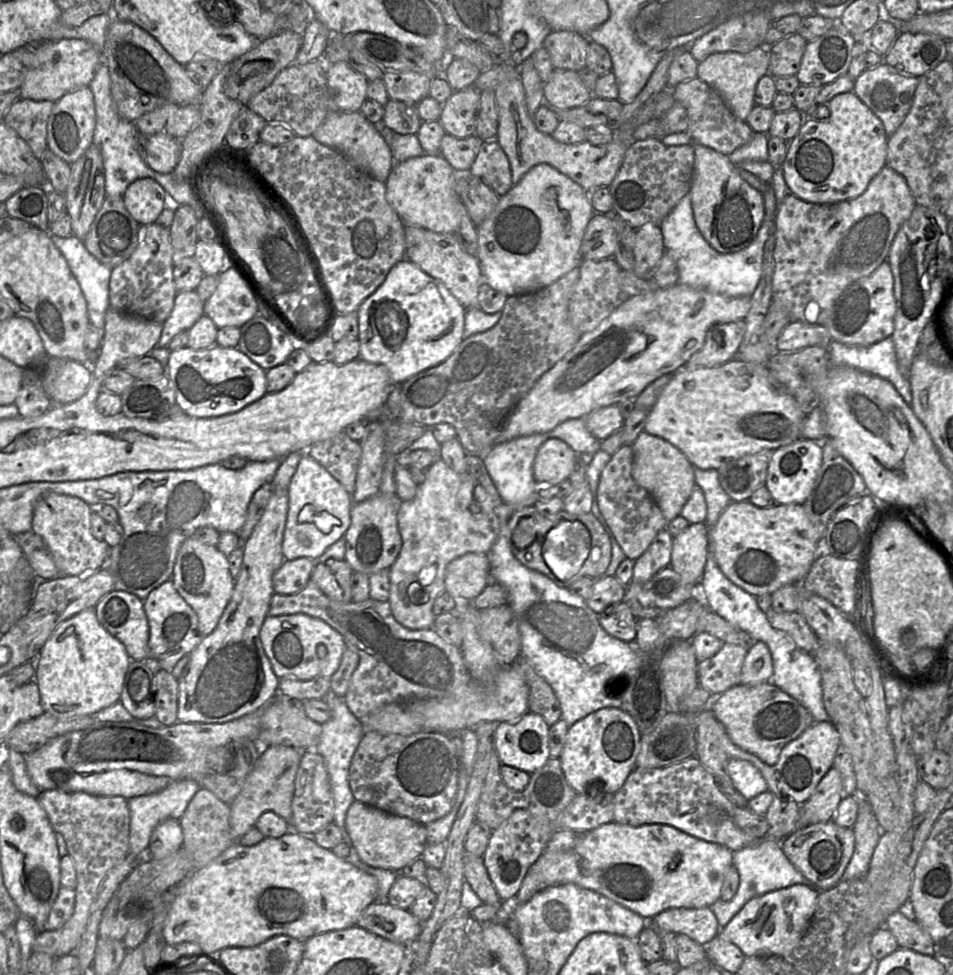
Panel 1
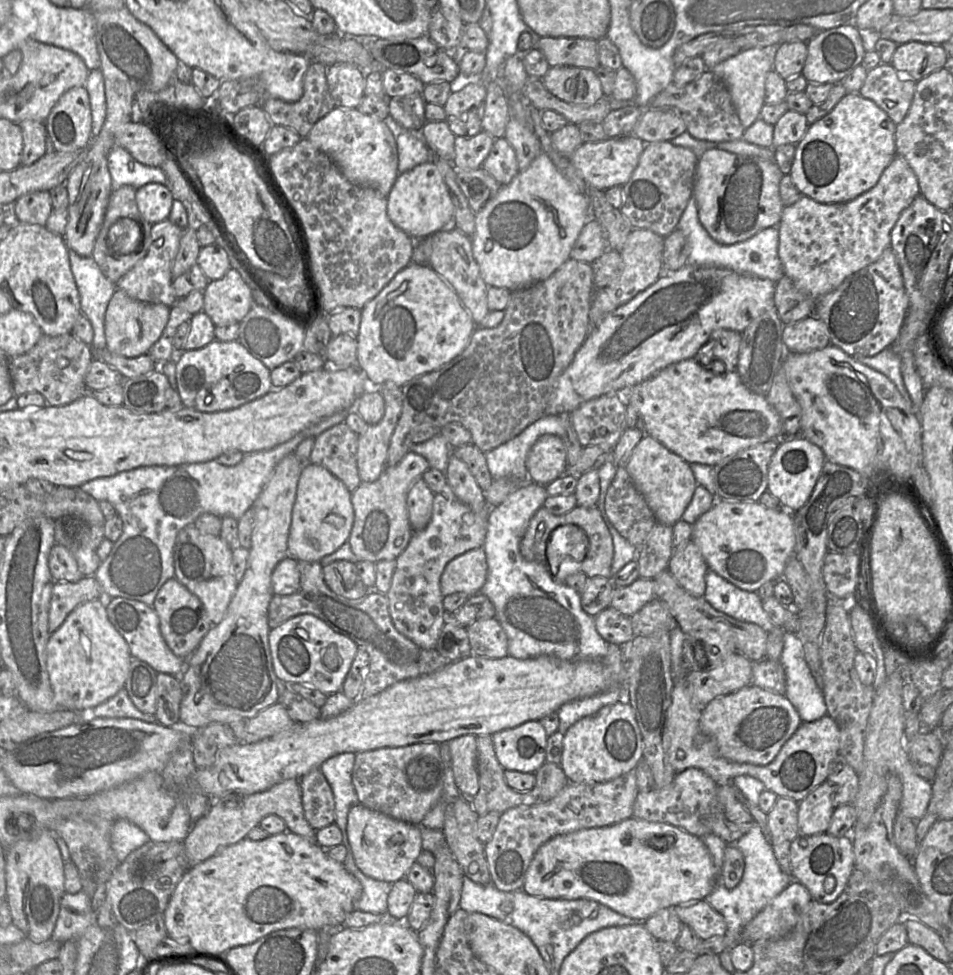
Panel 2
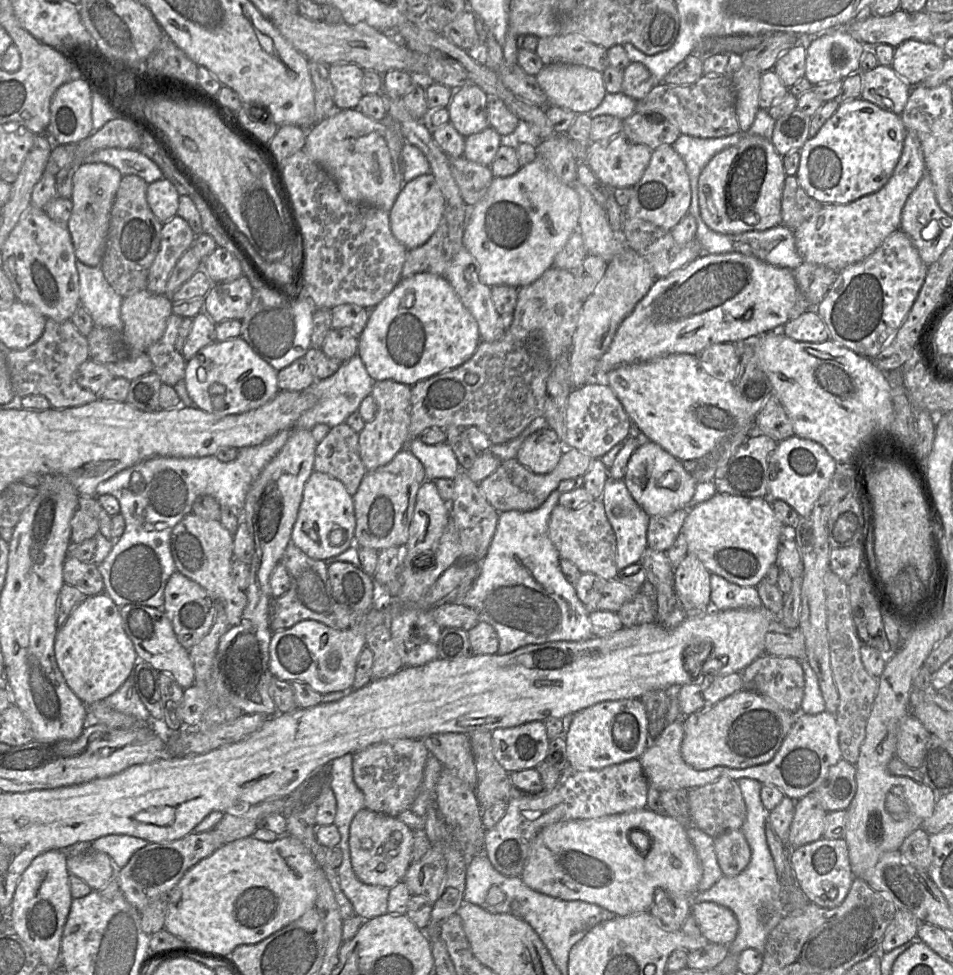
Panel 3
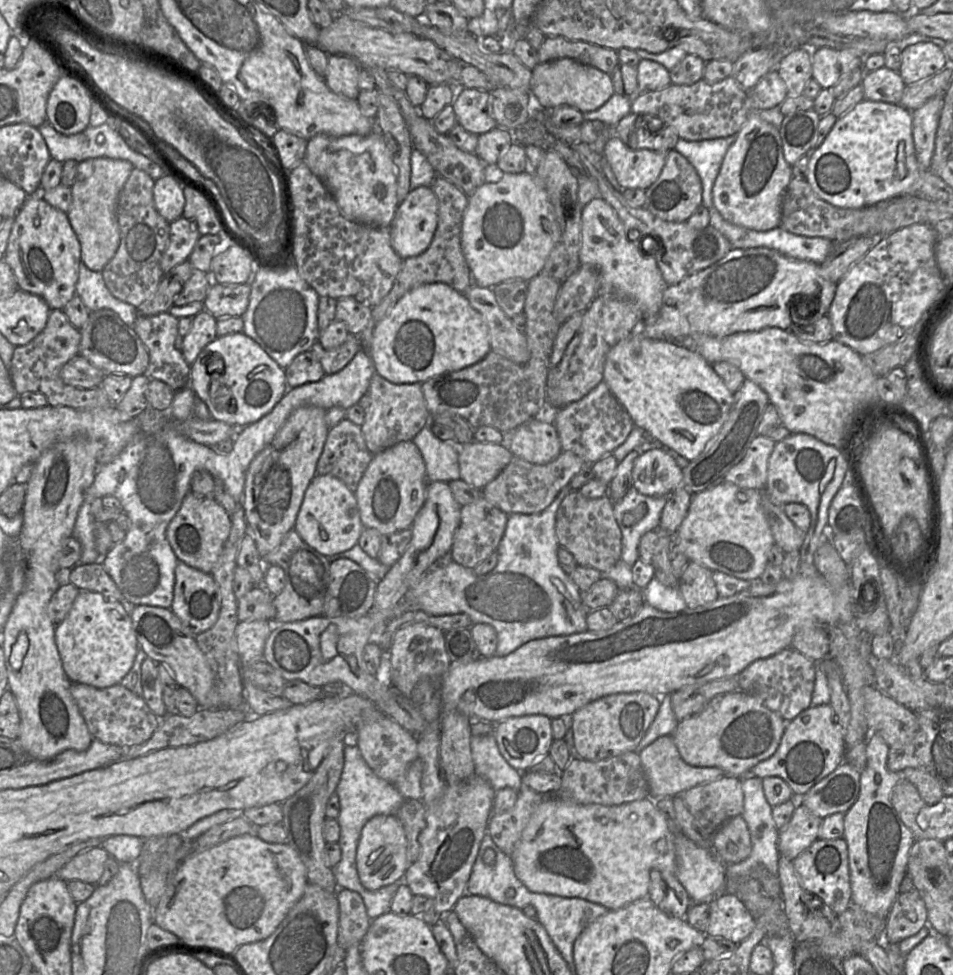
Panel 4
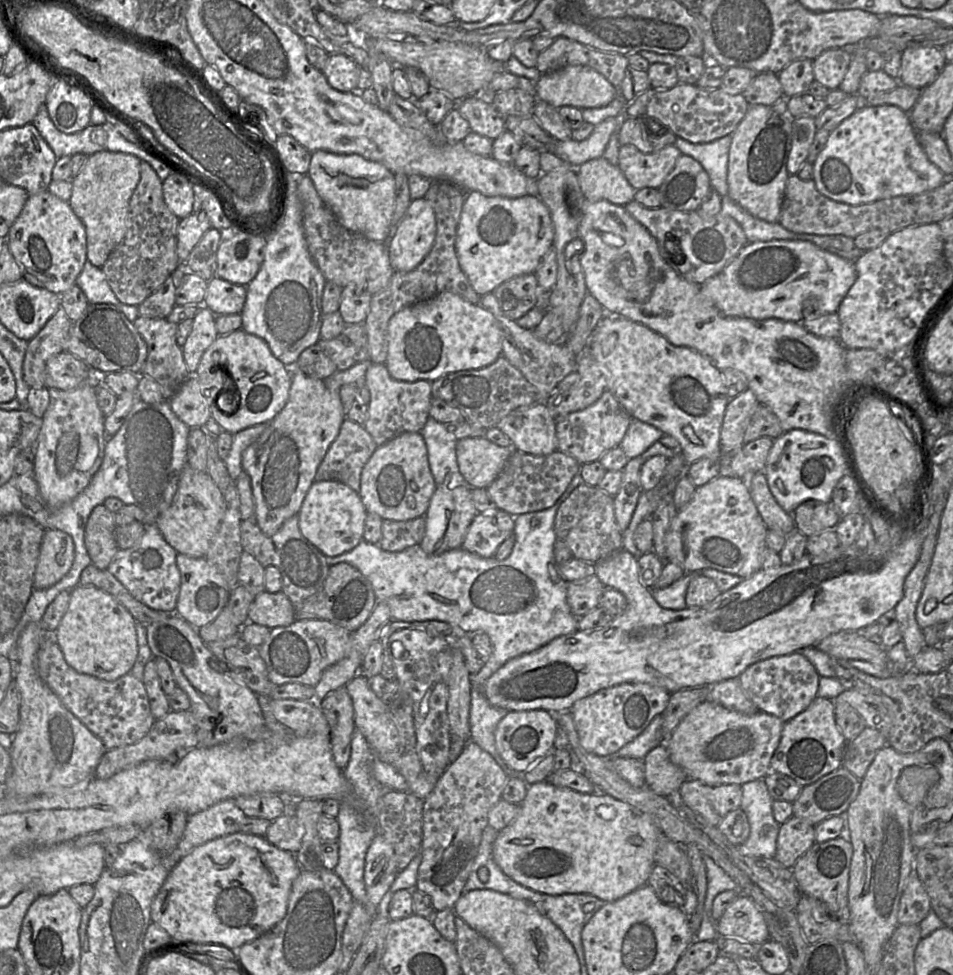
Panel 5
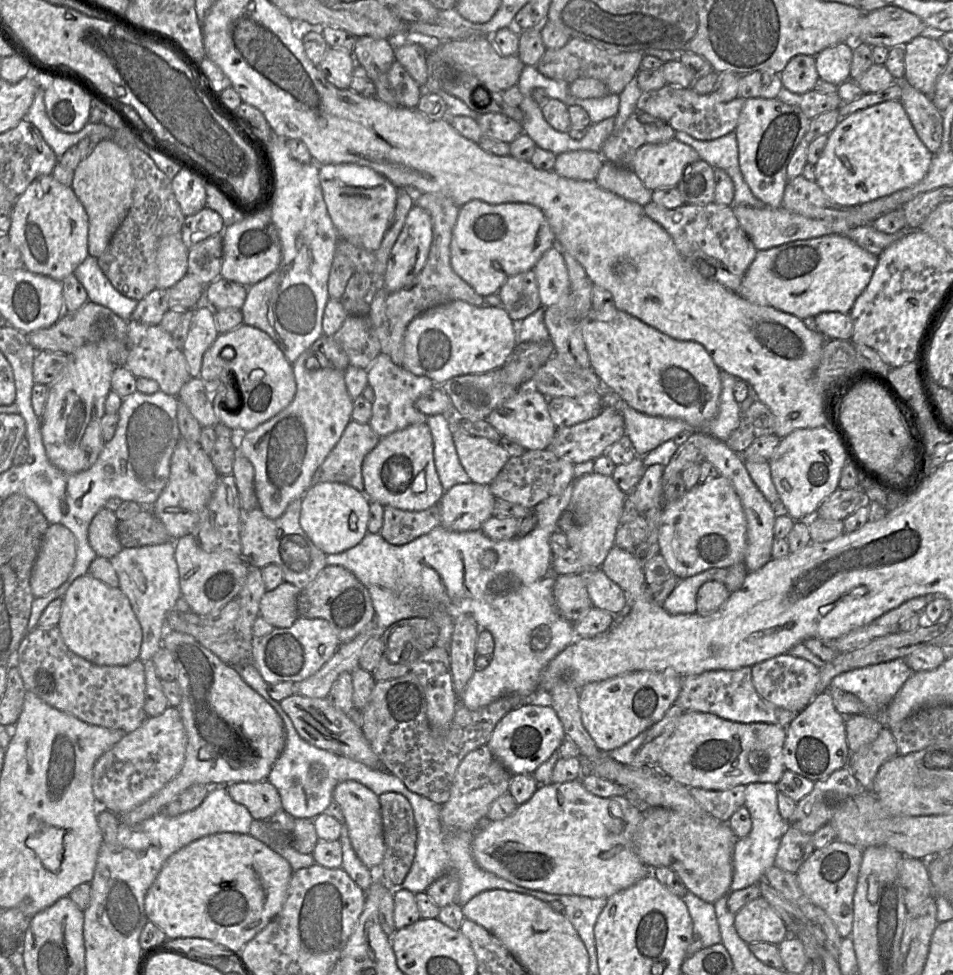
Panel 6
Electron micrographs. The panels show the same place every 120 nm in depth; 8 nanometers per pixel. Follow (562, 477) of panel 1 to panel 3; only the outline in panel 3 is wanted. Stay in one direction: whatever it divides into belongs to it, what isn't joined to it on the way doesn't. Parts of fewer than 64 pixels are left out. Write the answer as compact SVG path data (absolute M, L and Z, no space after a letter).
M547 426L525 439L516 458L530 471L547 474L558 465L565 448L557 433Z

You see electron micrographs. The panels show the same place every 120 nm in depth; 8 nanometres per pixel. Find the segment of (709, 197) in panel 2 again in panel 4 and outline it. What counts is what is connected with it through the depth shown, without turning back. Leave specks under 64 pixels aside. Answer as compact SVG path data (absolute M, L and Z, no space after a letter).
M751 110L723 159L712 190L713 205L727 222L756 231L769 231L781 224L782 203L792 179L785 160L780 129Z

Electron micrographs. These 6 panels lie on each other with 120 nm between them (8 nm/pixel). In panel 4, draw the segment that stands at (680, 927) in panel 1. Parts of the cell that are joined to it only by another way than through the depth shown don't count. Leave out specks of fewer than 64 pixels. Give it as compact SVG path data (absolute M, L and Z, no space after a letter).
M720 893L710 901L705 936L722 937L736 945L753 931L756 920L734 894Z

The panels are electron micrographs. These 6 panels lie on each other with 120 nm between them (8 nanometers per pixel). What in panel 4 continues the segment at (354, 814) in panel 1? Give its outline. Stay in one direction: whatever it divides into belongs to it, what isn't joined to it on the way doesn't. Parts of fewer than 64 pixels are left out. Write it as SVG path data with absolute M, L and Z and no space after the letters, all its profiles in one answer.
M376 815L364 825L356 853L356 869L364 888L378 890L403 879L409 866L404 828L395 815Z

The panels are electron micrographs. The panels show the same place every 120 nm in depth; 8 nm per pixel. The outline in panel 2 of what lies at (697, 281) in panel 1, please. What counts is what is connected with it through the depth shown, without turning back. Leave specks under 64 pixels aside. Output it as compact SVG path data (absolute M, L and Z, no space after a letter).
M692 194L689 202L678 222L677 229L681 230L689 245L687 264L694 266L713 266L726 268L740 274L756 276L778 282L784 271L778 254L779 230L778 227L768 227L751 238L733 245L717 243L701 224L698 217L696 200Z

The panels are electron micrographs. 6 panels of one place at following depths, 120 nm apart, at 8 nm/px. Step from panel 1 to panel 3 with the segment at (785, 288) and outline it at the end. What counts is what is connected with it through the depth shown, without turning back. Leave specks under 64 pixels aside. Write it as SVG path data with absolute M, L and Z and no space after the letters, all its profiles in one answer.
M907 131L899 161L888 182L877 192L862 196L847 204L823 204L809 220L793 230L795 246L803 262L824 265L841 272L844 268L870 256L894 231L900 229L901 212L907 198L926 173L921 143L915 133Z

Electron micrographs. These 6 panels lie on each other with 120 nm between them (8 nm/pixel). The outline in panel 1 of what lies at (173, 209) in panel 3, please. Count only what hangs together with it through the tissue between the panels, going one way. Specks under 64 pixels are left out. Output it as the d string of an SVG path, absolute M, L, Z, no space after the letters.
M152 178L135 180L122 198L127 211L140 225L155 223L163 209L170 204L169 194Z

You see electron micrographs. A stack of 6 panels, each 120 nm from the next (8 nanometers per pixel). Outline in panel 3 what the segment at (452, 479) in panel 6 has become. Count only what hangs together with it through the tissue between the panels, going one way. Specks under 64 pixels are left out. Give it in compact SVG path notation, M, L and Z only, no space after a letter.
M417 437L411 439L407 447L424 465L426 480L454 479L462 470L453 449L447 442L428 445Z

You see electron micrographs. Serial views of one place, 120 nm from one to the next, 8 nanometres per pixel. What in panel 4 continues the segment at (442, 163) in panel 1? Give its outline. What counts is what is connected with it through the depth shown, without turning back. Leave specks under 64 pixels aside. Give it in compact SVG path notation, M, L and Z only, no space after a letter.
M430 186L411 190L399 203L389 226L390 242L401 259L418 256L427 250L433 239L438 223L438 199Z

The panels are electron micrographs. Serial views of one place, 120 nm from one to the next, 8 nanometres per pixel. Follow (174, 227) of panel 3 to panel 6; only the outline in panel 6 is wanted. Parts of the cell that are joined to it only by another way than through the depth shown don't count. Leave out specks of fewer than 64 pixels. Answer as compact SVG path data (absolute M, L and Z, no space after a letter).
M212 209L202 210L184 220L181 230L182 241L190 249L206 238L222 234L225 229L221 216Z

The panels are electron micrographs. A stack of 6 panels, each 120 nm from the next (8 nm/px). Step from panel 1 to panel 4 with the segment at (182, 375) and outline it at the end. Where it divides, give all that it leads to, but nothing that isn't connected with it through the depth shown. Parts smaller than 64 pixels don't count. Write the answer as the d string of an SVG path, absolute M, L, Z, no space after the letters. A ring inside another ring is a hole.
M243 332L217 337L207 344L191 365L189 386L195 395L206 404L214 420L241 429L259 421L270 413L289 389L285 370L256 341ZM213 360L216 360L216 363L212 364L214 369L213 372L209 373L207 366ZM259 365L265 365L265 370L258 372L252 378L248 378L248 374ZM216 372L221 374L223 385L228 387L227 393L230 400L228 410L217 409L209 395L210 383L213 381Z

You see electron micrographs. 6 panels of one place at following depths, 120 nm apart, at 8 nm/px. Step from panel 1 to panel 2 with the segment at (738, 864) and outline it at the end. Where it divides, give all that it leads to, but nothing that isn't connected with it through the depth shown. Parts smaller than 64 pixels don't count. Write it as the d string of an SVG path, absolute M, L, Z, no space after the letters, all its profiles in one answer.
M754 823L735 846L743 854L745 862L741 881L733 889L727 889L718 882L704 899L725 918L727 924L725 935L730 939L730 945L740 942L745 926L793 881L792 876L781 870L768 837L757 823Z

